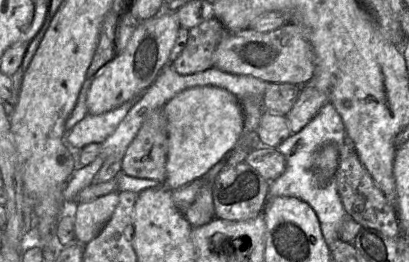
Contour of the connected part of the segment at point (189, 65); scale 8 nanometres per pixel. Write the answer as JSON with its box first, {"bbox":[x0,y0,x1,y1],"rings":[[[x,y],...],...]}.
{"bbox":[172,16,228,75],"rings":[[[214,16],[189,29],[187,43],[172,61],[172,67],[181,75],[193,74],[214,66],[214,54],[228,30]]]}

